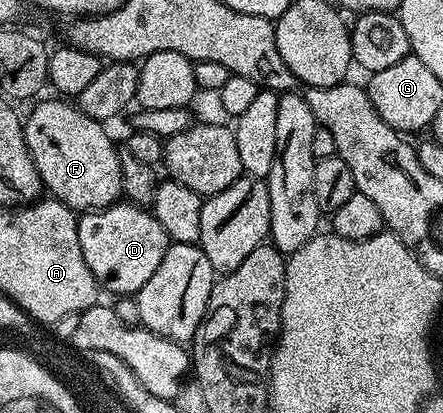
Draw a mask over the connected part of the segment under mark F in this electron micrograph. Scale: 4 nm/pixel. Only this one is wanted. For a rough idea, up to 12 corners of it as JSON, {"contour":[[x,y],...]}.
{"contour":[[62,97],[24,119],[43,188],[76,213],[122,195],[107,128]]}

